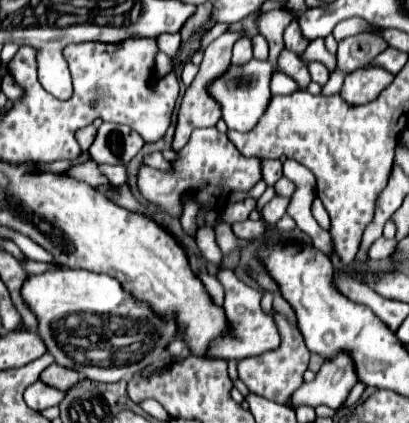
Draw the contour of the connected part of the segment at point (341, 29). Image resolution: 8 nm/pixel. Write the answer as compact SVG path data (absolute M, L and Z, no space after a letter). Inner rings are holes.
M346 19L346 21L340 21L340 23L334 27L332 35L334 35L336 41L342 41L342 39L346 39L346 37L350 37L350 35L362 33L362 27L368 27L368 23L362 21L362 19Z

